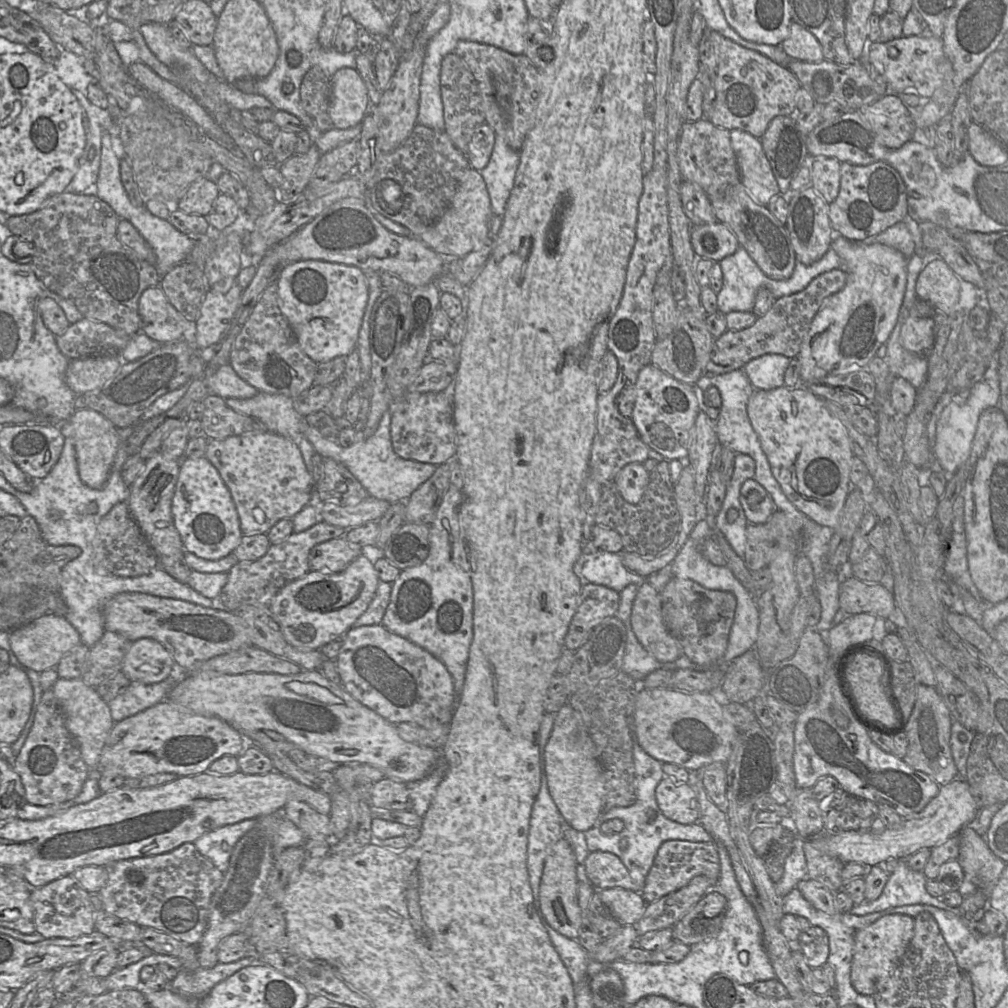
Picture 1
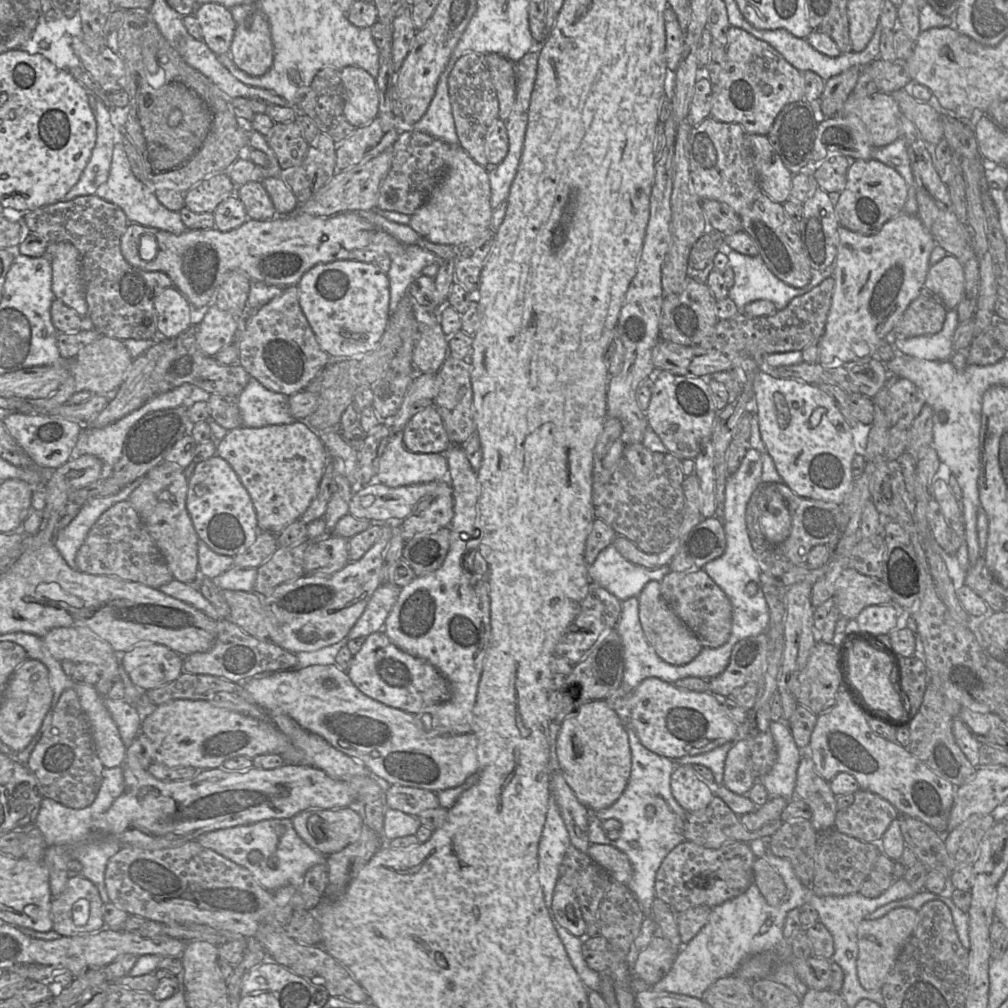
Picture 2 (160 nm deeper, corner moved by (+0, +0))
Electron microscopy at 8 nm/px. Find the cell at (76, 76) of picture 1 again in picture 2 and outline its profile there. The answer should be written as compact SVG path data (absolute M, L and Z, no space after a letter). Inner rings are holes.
M77 13L73 17L60 15L54 20L39 18L37 27L31 39L25 42L19 49L29 54L41 54L57 68L69 70L81 65L81 62L72 47L72 38L75 36L82 37L80 13Z

